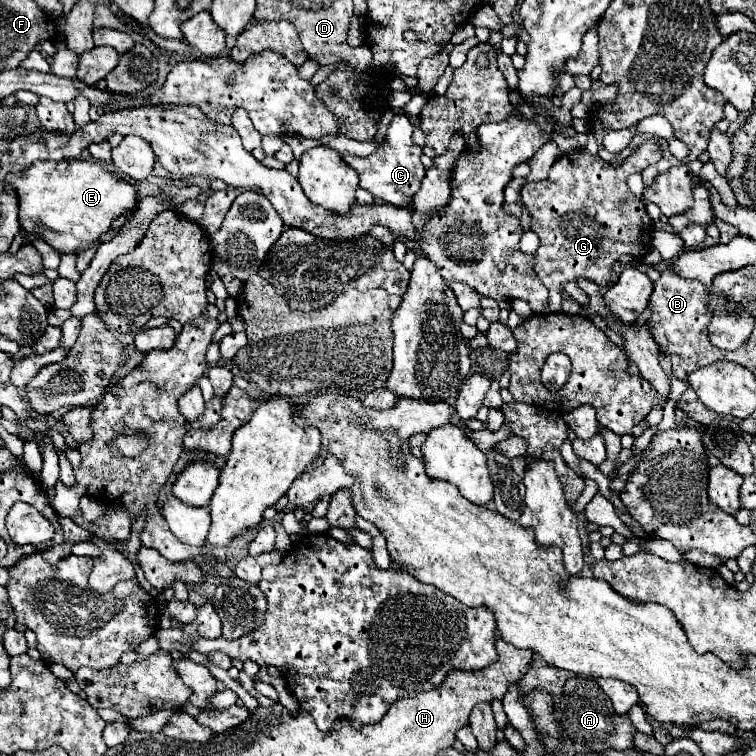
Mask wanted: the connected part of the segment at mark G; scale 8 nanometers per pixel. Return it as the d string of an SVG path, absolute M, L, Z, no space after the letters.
M645 142L615 168L605 164L599 156L593 156L587 148L577 148L561 154L545 180L527 182L521 188L523 204L531 214L531 230L541 238L535 252L535 272L549 288L551 312L561 310L565 284L577 284L585 278L599 288L607 288L611 284L613 264L623 254L643 258L649 252L653 220L645 210L645 202L629 190L627 178L641 172L645 166L655 164L659 158L659 146Z

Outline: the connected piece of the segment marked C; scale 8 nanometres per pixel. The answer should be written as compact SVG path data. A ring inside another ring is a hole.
M395 114L387 136L383 140L383 144L369 156L361 158L361 156L353 156L353 154L343 154L341 158L359 174L359 184L363 190L371 192L377 198L383 198L385 202L393 204L393 206L409 206L411 198L417 194L417 190L421 188L421 180L425 178L425 168L421 164L421 148L413 144L411 140L413 134L413 126L409 122L409 116L405 114Z

